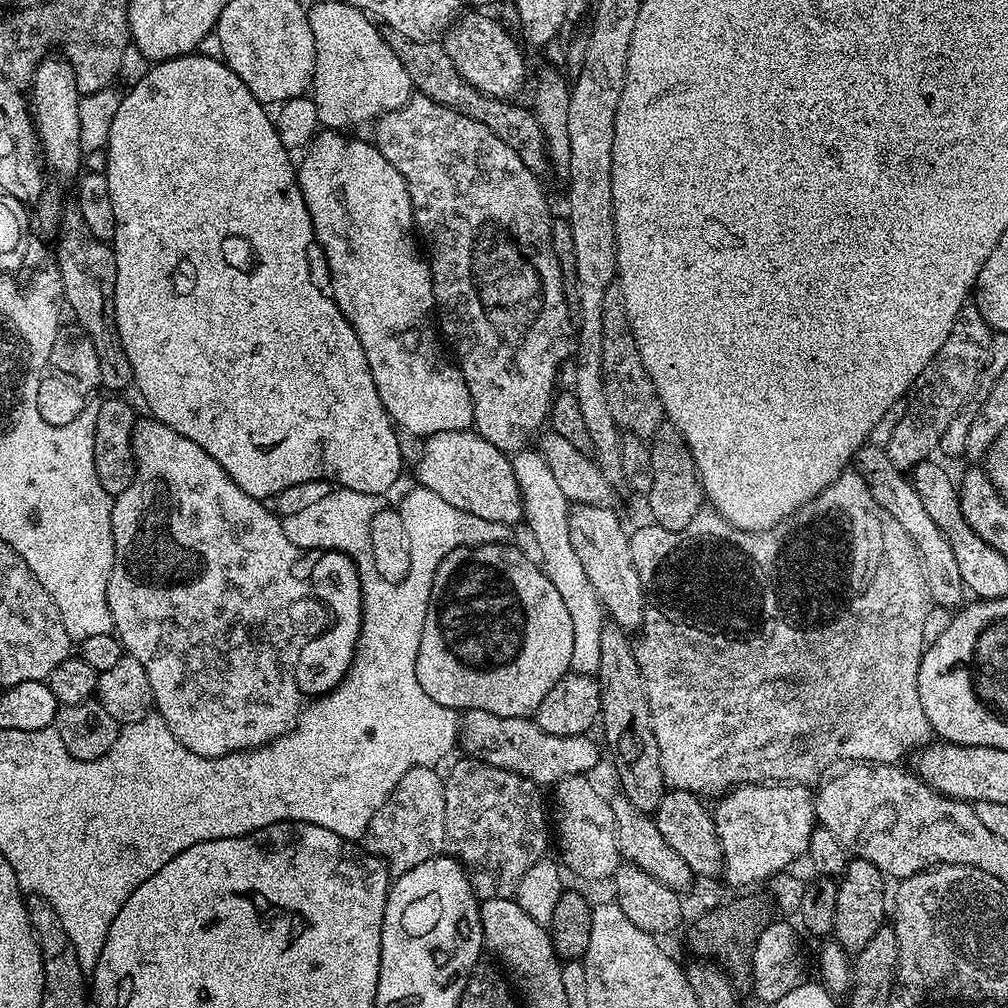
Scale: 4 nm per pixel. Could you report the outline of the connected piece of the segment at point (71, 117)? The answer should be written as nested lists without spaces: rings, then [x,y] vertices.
[[[46,58],[36,68],[30,81],[30,89],[32,88],[32,100],[30,96],[30,115],[34,121],[36,130],[36,139],[38,141],[38,152],[42,157],[42,164],[49,173],[53,172],[60,180],[75,181],[81,175],[80,159],[86,156],[83,149],[80,148],[79,142],[79,104],[82,93],[76,84],[76,75],[74,70],[63,58]]]

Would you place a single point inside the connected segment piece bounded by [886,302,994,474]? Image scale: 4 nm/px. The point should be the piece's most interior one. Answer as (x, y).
(947, 383)

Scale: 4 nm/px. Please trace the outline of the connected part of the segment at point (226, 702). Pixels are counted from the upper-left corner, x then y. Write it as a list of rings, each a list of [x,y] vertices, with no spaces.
[[[140,418],[132,429],[132,453],[136,459],[136,473],[132,484],[122,490],[122,494],[114,497],[112,502],[112,533],[114,534],[114,566],[108,579],[108,609],[114,635],[124,647],[125,653],[142,662],[142,670],[146,670],[146,678],[150,678],[150,690],[155,711],[170,726],[174,738],[186,746],[186,750],[194,750],[194,754],[202,754],[206,758],[218,758],[235,752],[249,752],[252,748],[262,748],[271,744],[280,736],[285,736],[296,717],[302,711],[302,695],[294,678],[298,654],[311,639],[322,631],[312,619],[325,618],[323,607],[317,606],[311,599],[309,581],[302,575],[296,576],[292,567],[296,564],[298,549],[286,538],[281,517],[275,516],[263,500],[256,500],[198,442],[190,442],[190,438],[182,438],[170,426],[151,418]]]

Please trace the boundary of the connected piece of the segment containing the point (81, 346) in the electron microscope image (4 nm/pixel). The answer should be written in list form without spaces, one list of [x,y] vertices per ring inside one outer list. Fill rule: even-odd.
[[[65,323],[54,338],[54,346],[50,346],[50,358],[46,358],[44,373],[38,382],[38,414],[51,424],[74,422],[99,384],[98,350],[94,350],[94,342],[90,342],[79,324]]]

